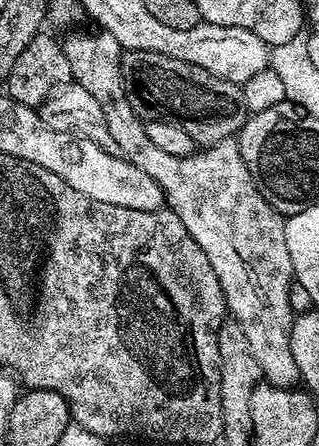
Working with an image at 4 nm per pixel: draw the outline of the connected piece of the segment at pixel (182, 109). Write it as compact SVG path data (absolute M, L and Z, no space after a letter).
M124 51L120 56L120 68L126 101L130 101L130 109L134 109L138 118L170 121L178 125L178 129L186 129L201 148L233 138L250 114L246 101L242 101L241 84L214 77L214 73L198 69L198 65L162 53Z

